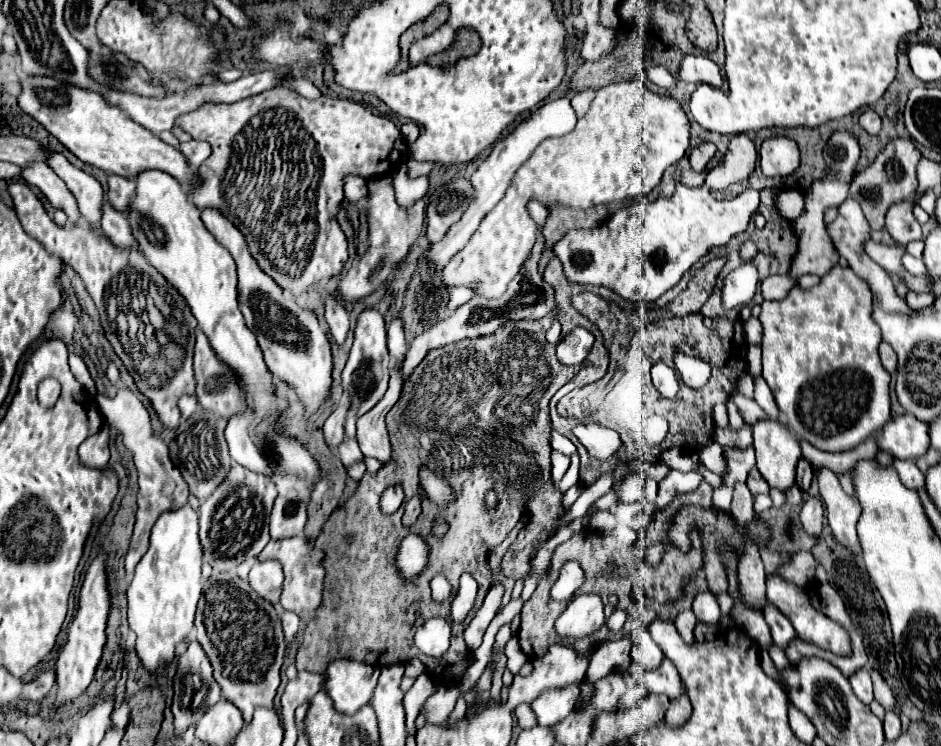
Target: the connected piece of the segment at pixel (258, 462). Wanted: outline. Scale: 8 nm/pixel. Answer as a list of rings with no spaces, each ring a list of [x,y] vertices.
[[[238,414],[228,420],[226,442],[230,448],[230,456],[238,464],[242,464],[254,472],[264,472],[266,476],[274,478],[274,474],[270,470],[270,462],[264,456],[264,452],[260,448],[256,448],[254,440],[248,434],[248,426],[250,426],[250,416],[246,416],[246,414]]]

